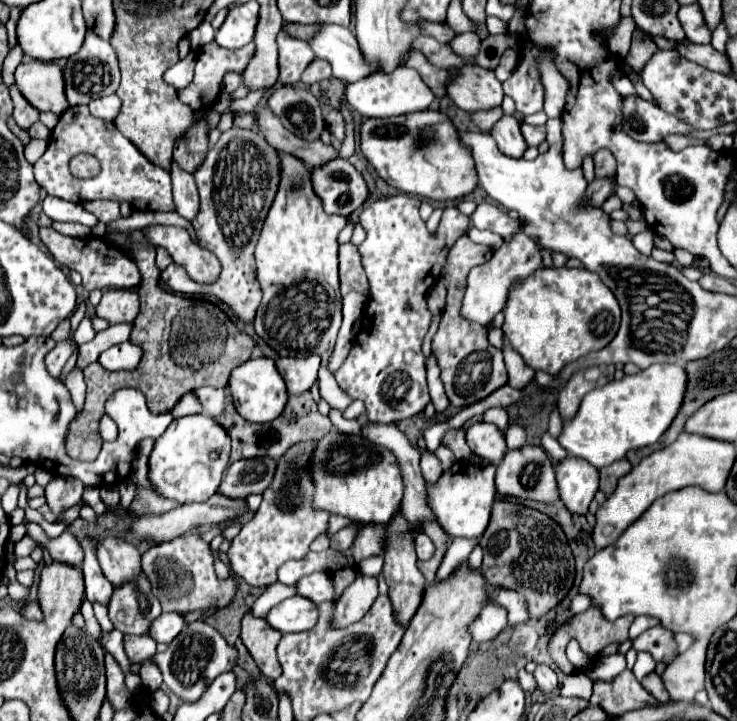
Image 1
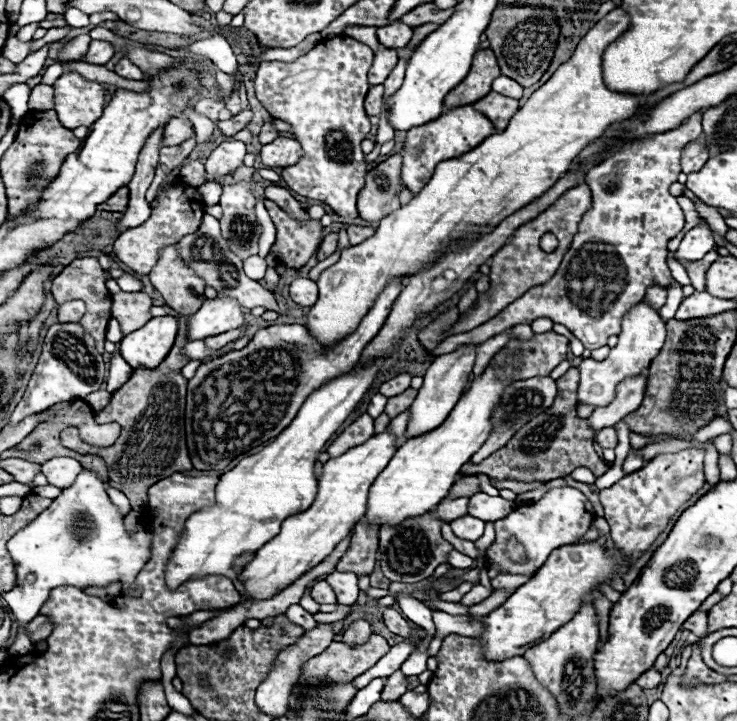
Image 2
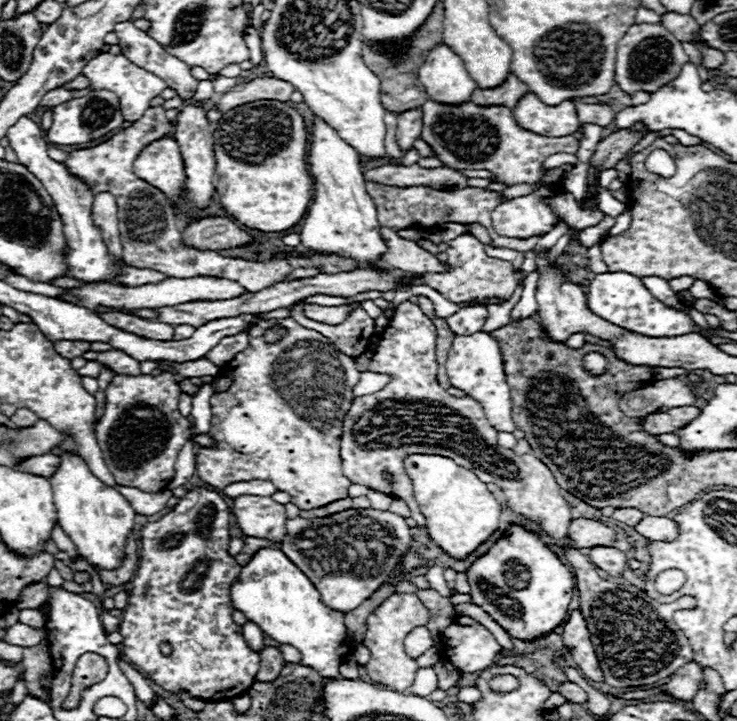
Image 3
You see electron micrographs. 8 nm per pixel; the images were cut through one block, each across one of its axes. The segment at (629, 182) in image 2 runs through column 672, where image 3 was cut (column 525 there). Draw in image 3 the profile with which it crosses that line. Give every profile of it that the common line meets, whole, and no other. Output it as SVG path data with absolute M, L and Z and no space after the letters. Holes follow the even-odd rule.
M426 100L422 106L422 134L420 138L434 150L436 158L456 170L490 170L502 184L534 184L540 176L540 164L546 156L556 152L578 152L578 140L574 136L540 136L520 128L512 110L506 106L478 106L472 100L464 104L440 104ZM548 186L540 188L534 194L520 196L502 204L492 214L496 232L500 236L514 236L514 238L528 238L532 234L550 232L556 226L556 216L550 212L548 206L540 204L540 198L560 190L562 186Z

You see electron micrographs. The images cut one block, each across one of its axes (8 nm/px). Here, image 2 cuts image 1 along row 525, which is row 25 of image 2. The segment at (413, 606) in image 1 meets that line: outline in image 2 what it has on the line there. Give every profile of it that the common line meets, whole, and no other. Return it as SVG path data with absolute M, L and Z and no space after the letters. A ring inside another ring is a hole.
M392 22L384 28L378 28L378 40L384 48L392 48L392 50L398 50L398 48L404 48L412 38L412 28L402 24L402 22Z

